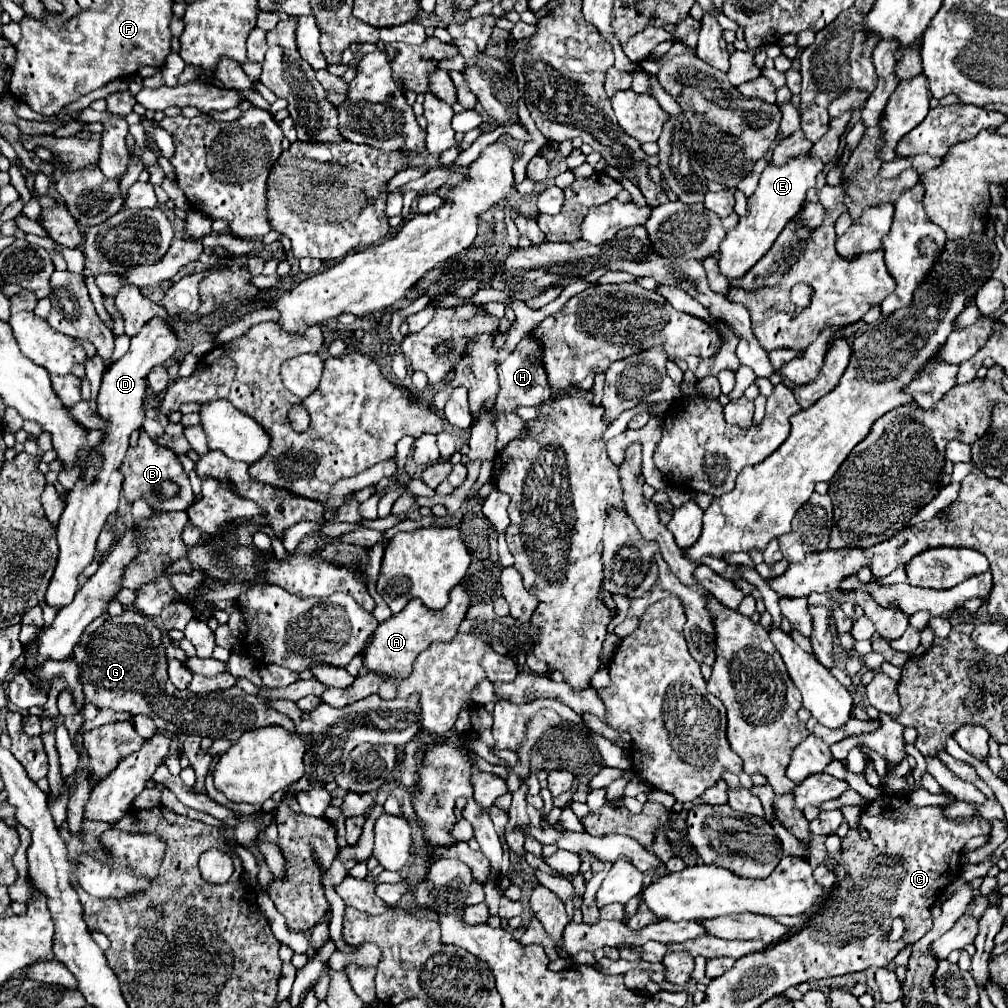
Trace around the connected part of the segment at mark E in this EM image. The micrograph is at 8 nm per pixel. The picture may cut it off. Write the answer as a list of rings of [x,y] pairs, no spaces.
[[[810,154],[794,156],[786,160],[784,166],[770,164],[758,182],[756,192],[748,198],[748,212],[744,218],[738,220],[738,226],[728,232],[726,240],[720,244],[720,272],[726,278],[740,278],[744,276],[774,244],[782,228],[800,212],[804,204],[806,190],[810,190],[816,184],[816,176],[822,172],[824,164],[820,158],[814,158]]]

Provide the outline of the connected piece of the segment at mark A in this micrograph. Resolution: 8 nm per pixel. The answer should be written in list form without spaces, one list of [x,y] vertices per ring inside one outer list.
[[[462,586],[452,588],[450,602],[438,612],[428,612],[420,600],[410,600],[400,614],[394,614],[390,620],[382,622],[376,628],[368,648],[364,650],[364,666],[376,672],[384,672],[398,680],[408,678],[412,672],[412,664],[420,652],[424,652],[436,640],[450,642],[456,636],[456,630],[462,618],[466,616],[468,606],[470,606],[470,596]]]

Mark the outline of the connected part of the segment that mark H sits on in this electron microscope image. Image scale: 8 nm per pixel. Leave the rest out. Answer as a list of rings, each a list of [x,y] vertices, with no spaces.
[[[528,332],[520,344],[514,348],[514,352],[498,366],[500,376],[500,392],[496,400],[496,408],[510,412],[516,406],[538,406],[542,400],[550,398],[550,386],[546,380],[546,370],[542,366],[542,354],[544,344],[534,336],[534,332]]]

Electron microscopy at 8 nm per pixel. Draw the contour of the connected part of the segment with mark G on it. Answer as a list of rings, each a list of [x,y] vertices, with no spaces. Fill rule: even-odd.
[[[126,610],[116,618],[108,618],[90,638],[90,644],[86,648],[86,658],[82,662],[82,682],[84,682],[84,694],[86,700],[92,702],[98,708],[112,708],[118,712],[128,712],[128,714],[146,714],[154,720],[158,732],[170,732],[176,736],[200,736],[200,738],[226,738],[226,740],[238,740],[244,732],[262,728],[262,726],[282,726],[290,732],[294,732],[294,722],[286,716],[276,712],[274,708],[266,706],[266,702],[258,700],[258,696],[246,694],[242,688],[232,686],[228,690],[220,692],[206,692],[206,694],[194,694],[186,690],[174,688],[168,680],[166,672],[166,654],[164,646],[160,644],[160,630],[156,624],[138,612]]]

